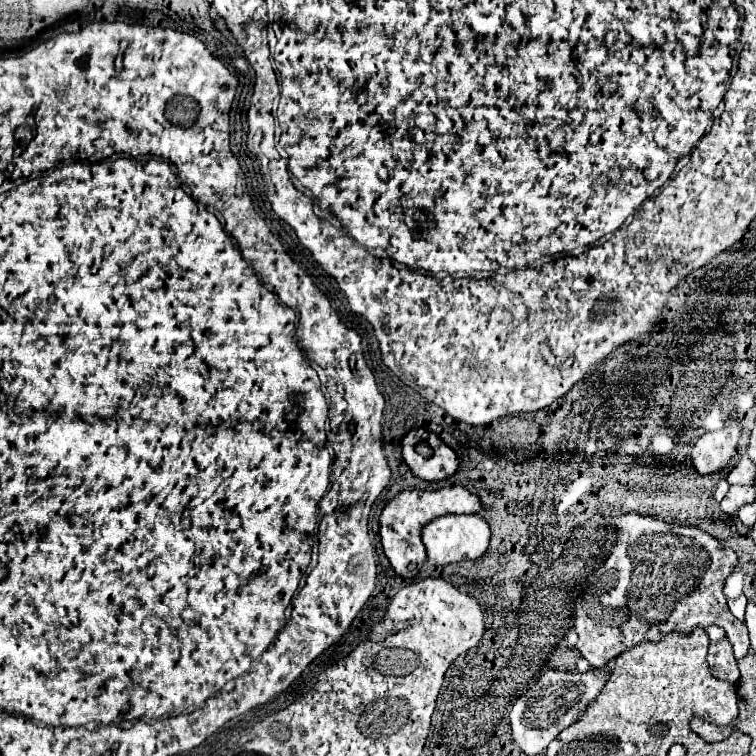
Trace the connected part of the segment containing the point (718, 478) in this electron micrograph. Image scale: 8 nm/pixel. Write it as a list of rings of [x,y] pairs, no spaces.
[[[716,473],[704,476],[705,478],[703,478],[703,480],[705,480],[705,482],[713,482],[713,484],[715,484],[715,492],[713,492],[713,496],[715,496],[715,500],[720,504],[730,488],[730,484],[726,480],[727,474]]]

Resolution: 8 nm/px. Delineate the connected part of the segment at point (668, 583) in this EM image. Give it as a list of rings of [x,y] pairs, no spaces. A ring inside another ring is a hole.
[[[633,512],[613,518],[613,528],[619,534],[617,544],[603,568],[591,576],[593,580],[585,586],[589,590],[577,598],[573,614],[579,636],[575,648],[591,662],[591,668],[605,666],[637,642],[659,642],[665,634],[691,634],[695,628],[705,630],[711,624],[727,630],[737,660],[747,655],[751,648],[747,628],[729,614],[723,591],[727,576],[735,568],[731,548],[723,548],[717,538],[701,528],[665,524]]]

